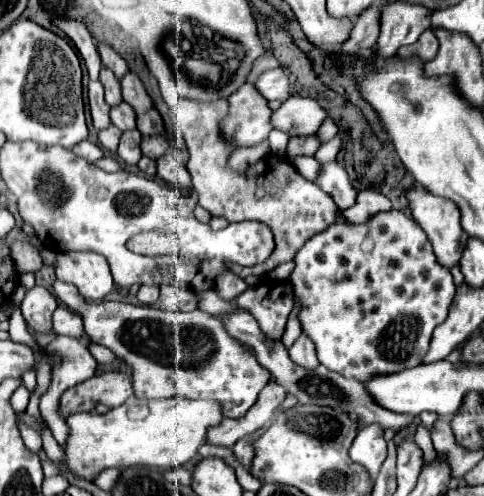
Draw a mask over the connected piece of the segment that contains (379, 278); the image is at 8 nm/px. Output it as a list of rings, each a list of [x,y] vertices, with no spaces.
[[[401,210],[379,212],[363,224],[345,224],[339,220],[325,232],[309,238],[295,256],[295,270],[289,280],[299,304],[301,328],[313,340],[319,362],[359,382],[369,380],[369,376],[401,372],[401,368],[421,364],[431,334],[445,322],[457,290],[451,272],[437,264],[423,228]]]

